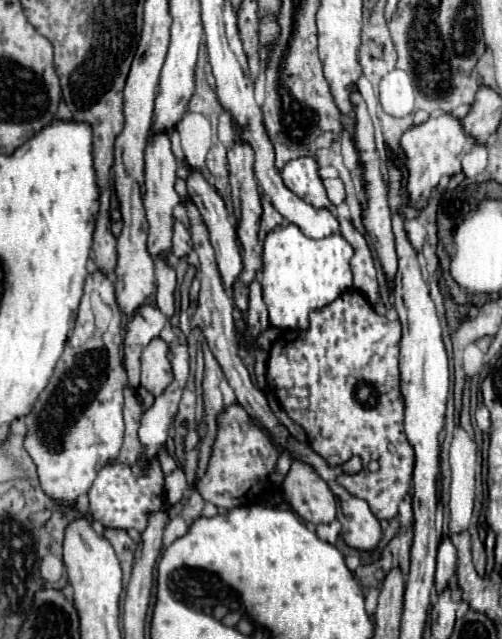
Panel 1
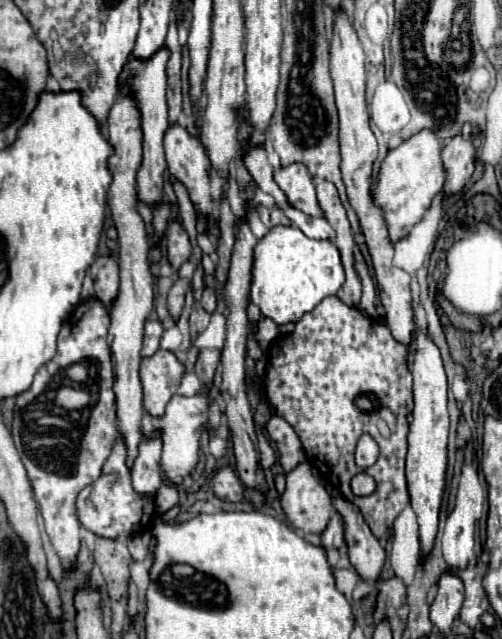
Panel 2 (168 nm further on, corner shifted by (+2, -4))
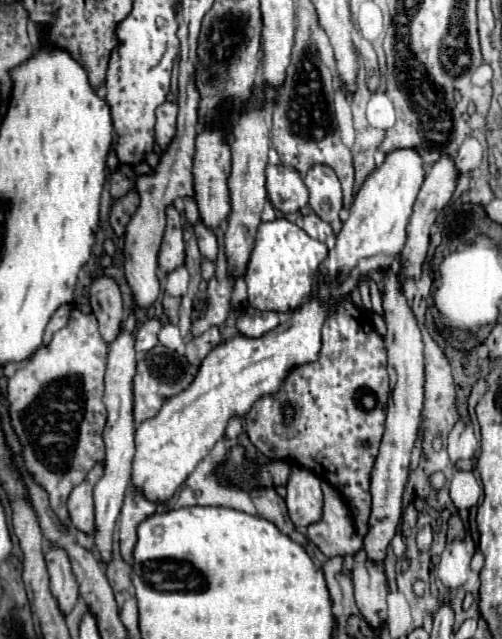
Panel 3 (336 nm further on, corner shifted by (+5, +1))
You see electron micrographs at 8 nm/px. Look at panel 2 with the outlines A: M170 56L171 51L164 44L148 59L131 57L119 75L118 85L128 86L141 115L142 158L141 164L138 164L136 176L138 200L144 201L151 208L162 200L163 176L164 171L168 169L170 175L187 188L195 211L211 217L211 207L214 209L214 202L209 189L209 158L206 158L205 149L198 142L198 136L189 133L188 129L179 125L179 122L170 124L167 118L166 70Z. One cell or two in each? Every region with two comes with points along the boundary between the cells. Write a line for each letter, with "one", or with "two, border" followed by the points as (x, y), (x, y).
A: two, border (170, 124), (164, 130), (162, 136), (164, 159), (168, 168)

